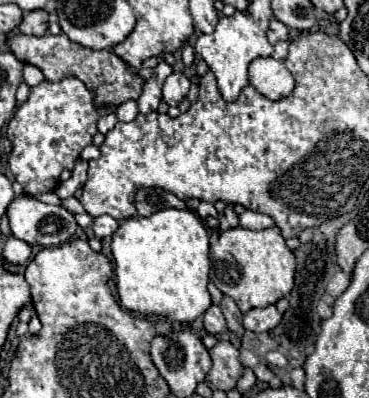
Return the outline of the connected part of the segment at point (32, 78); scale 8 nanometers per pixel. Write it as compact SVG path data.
M24 64L24 82L26 82L28 86L36 86L36 84L40 84L42 80L44 80L44 74L42 74L36 66Z

